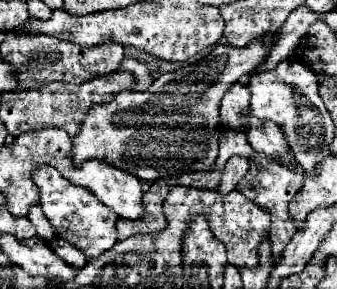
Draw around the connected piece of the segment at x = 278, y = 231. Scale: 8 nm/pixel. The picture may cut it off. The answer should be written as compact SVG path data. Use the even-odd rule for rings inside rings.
M253 153L249 157L249 171L237 185L237 191L241 191L255 205L261 205L261 209L269 211L269 215L271 215L269 239L271 239L271 245L273 245L273 259L275 259L275 263L281 259L283 245L287 245L291 241L293 233L295 233L295 223L289 217L287 205L295 197L295 193L301 189L303 179L305 179L303 167L293 169L291 165L281 165L281 161L269 161L269 157L265 157L263 153Z

